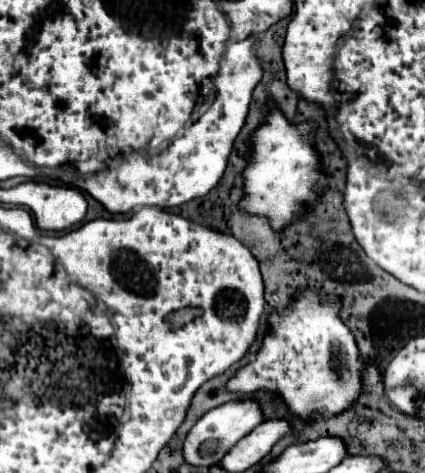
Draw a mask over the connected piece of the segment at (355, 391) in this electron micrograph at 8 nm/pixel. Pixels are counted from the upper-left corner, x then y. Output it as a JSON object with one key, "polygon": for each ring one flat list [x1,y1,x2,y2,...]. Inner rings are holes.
{"polygon":[[306,290,292,308,292,314,284,316,284,330,280,324,272,326,272,332,264,338,260,352,256,354,256,360,246,364,236,372,236,376,228,382,228,390,240,390,244,394,252,394,256,390,270,390,278,392,286,404,292,416,308,418,314,410,322,412,324,416,332,416,348,408,360,394,360,372,364,364,358,360,358,348,354,338,350,336,348,328,342,328,342,322,336,316,338,302,332,298,324,298,320,302,318,294,312,290]]}

